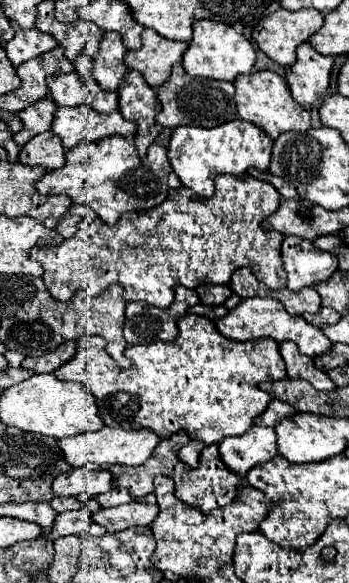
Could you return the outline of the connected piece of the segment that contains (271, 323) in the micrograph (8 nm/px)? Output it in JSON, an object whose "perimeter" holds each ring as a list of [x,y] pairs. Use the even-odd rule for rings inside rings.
{"perimeter":[[[250,297],[250,299],[242,299],[234,309],[230,309],[224,317],[216,319],[216,329],[234,341],[252,341],[252,339],[260,339],[260,337],[272,337],[274,341],[294,341],[298,345],[298,351],[302,355],[308,357],[318,357],[326,351],[330,351],[332,343],[330,339],[326,339],[326,335],[310,325],[308,321],[304,321],[304,317],[300,315],[290,315],[284,305],[274,299],[274,297]]]}

